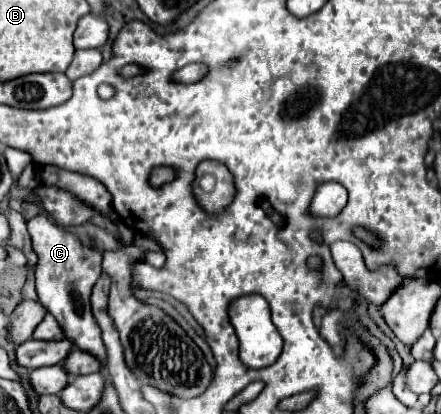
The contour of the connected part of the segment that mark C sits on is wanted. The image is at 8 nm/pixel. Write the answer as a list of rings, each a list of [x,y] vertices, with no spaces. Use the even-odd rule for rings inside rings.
[[[38,214],[28,220],[28,232],[32,236],[34,252],[38,254],[36,264],[36,292],[38,300],[48,308],[50,314],[60,322],[66,332],[66,338],[74,340],[74,346],[98,356],[102,362],[106,350],[100,338],[100,328],[92,316],[90,292],[102,272],[102,254],[90,246],[84,246],[80,238],[58,226],[48,214]]]

